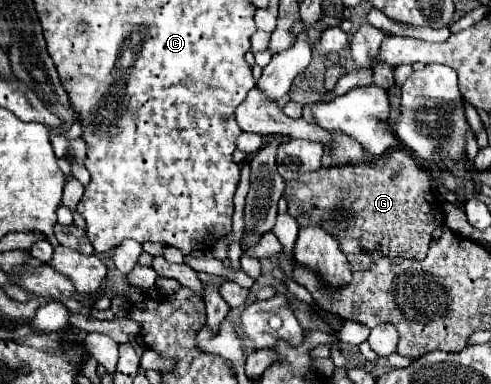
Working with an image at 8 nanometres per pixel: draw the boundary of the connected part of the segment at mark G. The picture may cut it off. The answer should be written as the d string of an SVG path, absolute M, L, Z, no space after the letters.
M396 149L382 157L362 161L354 167L328 167L318 169L314 173L302 175L298 181L286 181L286 199L288 199L288 213L296 219L300 227L318 225L326 229L326 233L334 235L340 243L342 253L346 255L352 271L368 271L372 263L380 257L402 257L402 259L424 259L430 247L432 231L444 225L444 215L432 197L432 177L426 169L418 167L416 161Z

